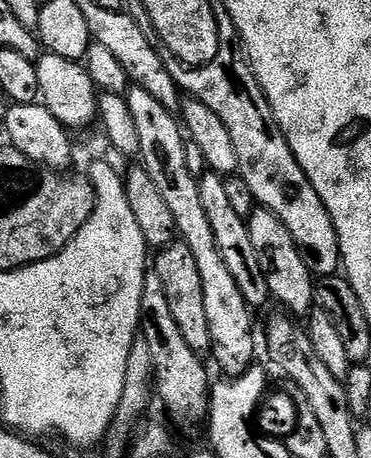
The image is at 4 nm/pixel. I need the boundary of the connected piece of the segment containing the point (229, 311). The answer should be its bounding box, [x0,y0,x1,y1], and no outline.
[124,86,255,377]

